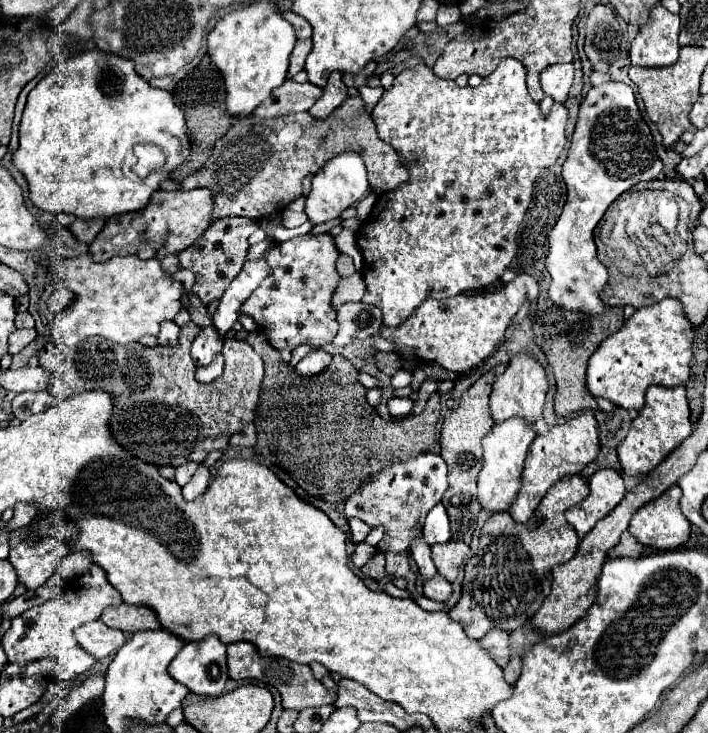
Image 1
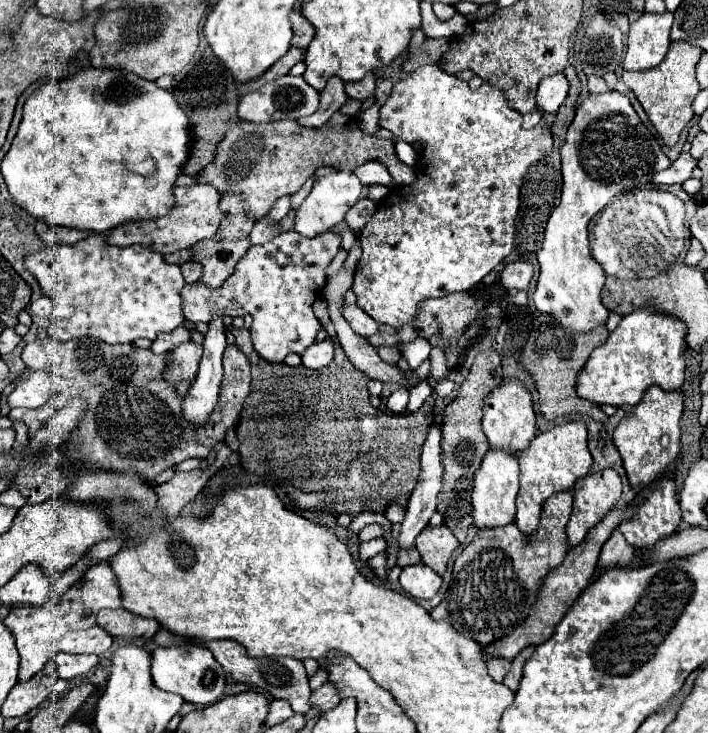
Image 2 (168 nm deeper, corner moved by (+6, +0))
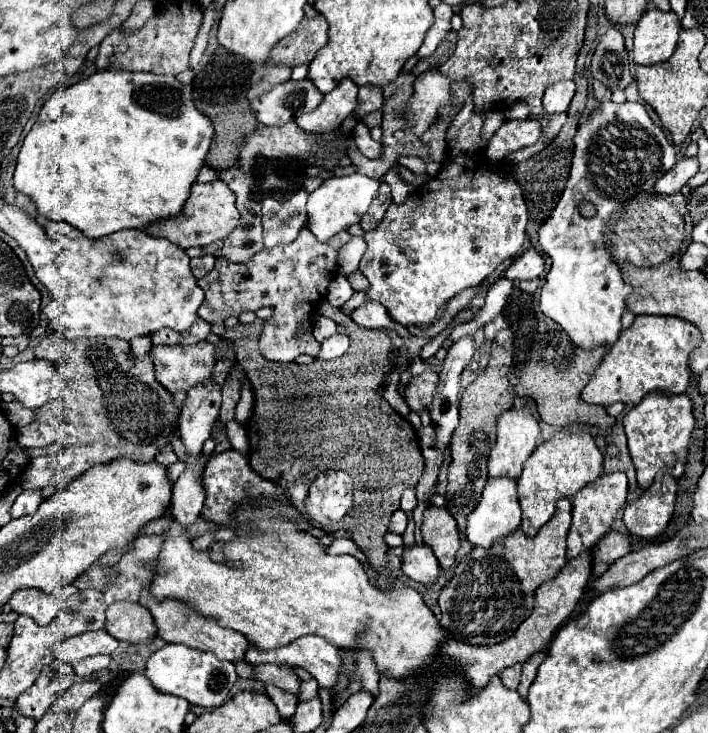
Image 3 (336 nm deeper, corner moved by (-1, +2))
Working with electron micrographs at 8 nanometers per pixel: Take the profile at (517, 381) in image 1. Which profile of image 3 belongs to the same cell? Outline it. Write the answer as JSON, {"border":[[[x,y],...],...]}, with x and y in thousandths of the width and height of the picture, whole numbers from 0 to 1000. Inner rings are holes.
{"border":[[[746,558],[712,561],[703,569],[703,596],[689,626],[689,651],[720,651],[737,648],[737,634],[757,613],[763,602],[760,574]]]}

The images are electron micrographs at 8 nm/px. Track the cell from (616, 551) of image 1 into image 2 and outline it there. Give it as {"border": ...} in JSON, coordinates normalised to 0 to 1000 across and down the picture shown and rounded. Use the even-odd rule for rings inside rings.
{"border":[[[866,724],[860,738],[852,744],[846,757],[846,774],[886,774],[897,757],[897,749],[883,738],[883,733],[874,724]]]}

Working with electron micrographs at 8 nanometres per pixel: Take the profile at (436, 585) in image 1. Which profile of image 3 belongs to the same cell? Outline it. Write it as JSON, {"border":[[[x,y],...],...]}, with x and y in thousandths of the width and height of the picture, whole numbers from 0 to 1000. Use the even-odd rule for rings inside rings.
{"border":[[[585,744],[579,749],[571,749],[568,779],[590,795],[610,798],[619,787],[621,771],[619,771],[619,763],[605,744]]]}

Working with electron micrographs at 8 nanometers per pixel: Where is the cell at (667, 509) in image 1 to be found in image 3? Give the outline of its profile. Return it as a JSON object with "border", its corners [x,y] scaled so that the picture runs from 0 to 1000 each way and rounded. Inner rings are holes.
{"border":[[[932,643],[924,659],[881,694],[881,714],[893,730],[921,735],[932,730],[949,700],[955,683],[955,656]]]}

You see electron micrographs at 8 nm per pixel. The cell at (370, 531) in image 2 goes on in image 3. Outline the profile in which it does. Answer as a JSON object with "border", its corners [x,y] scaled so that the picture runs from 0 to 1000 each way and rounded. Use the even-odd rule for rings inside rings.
{"border":[[[562,694],[562,697],[559,697],[556,703],[554,703],[554,708],[551,708],[551,716],[548,716],[548,724],[556,724],[556,727],[568,730],[568,727],[571,727],[571,722],[573,722],[573,711],[576,711],[573,700],[571,700],[568,694]]]}

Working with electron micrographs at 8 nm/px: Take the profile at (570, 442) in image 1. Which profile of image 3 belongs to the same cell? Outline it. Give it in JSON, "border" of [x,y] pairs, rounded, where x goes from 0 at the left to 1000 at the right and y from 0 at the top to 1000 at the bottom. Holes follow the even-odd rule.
{"border":[[[785,591],[780,599],[763,604],[740,632],[737,651],[732,653],[732,683],[737,694],[737,724],[754,733],[768,719],[782,697],[788,681],[808,681],[816,667],[842,656],[850,645],[850,618],[845,615],[836,593],[819,591]]]}

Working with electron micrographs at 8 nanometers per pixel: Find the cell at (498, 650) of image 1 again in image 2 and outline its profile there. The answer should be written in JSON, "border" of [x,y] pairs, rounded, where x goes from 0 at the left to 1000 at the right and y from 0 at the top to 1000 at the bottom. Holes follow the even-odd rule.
{"border":[[[688,894],[688,910],[691,910],[691,921],[699,926],[699,929],[708,929],[713,924],[713,918],[719,915],[722,905],[716,899],[708,899],[702,894]]]}

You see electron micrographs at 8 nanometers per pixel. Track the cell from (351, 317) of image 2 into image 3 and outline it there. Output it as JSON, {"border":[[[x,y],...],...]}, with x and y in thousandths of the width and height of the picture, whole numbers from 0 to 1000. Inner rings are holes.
{"border":[[[517,411],[497,427],[497,438],[517,449],[556,449],[556,438],[551,435],[542,416],[531,411]]]}

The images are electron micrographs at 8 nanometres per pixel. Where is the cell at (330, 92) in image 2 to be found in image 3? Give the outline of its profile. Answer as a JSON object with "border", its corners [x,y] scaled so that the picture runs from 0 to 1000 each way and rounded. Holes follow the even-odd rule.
{"border":[[[486,108],[475,121],[458,130],[458,138],[438,154],[429,154],[418,162],[421,173],[441,184],[455,184],[475,179],[483,165],[500,151],[503,146],[503,130],[506,119],[500,111]]]}

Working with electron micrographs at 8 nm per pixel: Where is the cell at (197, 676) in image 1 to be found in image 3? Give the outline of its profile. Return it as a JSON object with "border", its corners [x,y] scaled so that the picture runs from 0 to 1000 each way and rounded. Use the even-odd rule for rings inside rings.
{"border":[[[246,877],[232,880],[229,885],[223,885],[220,891],[215,891],[206,899],[203,921],[218,935],[220,943],[257,951],[268,962],[280,962],[280,965],[291,965],[291,967],[314,962],[325,951],[325,940],[331,937],[331,932],[336,926],[331,905],[311,902],[311,899],[305,899],[302,891],[271,885],[263,880],[246,880]]]}

